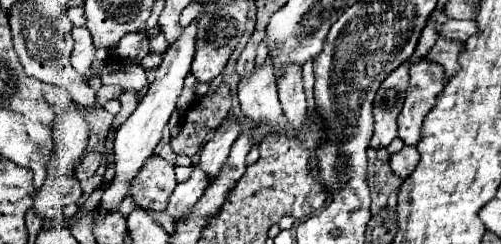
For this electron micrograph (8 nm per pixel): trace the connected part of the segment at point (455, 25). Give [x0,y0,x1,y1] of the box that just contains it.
[437,19,477,41]

